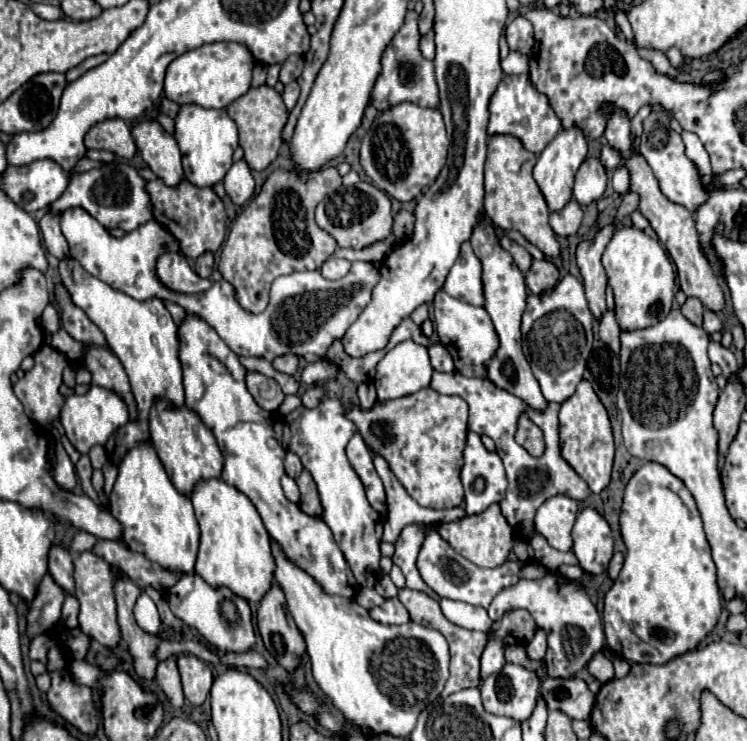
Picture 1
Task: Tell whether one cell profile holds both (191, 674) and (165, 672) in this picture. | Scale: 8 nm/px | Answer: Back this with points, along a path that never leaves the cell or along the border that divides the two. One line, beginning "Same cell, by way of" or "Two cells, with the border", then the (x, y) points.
Two cells, with the border (177, 656), (177, 668), (179, 669), (181, 684), (183, 687), (183, 694), (187, 703)

